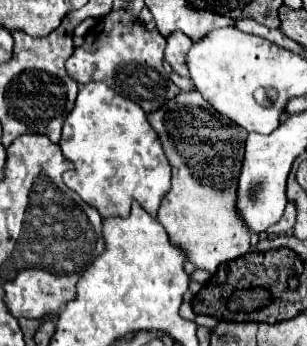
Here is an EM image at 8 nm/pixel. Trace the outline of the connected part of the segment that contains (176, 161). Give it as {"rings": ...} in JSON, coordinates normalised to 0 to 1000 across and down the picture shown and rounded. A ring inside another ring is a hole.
{"rings":[[[645,263],[573,275],[554,303],[489,327],[482,350],[521,390],[560,483],[560,546],[515,604],[515,639],[541,662],[560,708],[586,714],[619,760],[697,789],[717,760],[814,725],[814,662],[769,610],[769,517],[808,384],[749,344],[717,338]]]}

